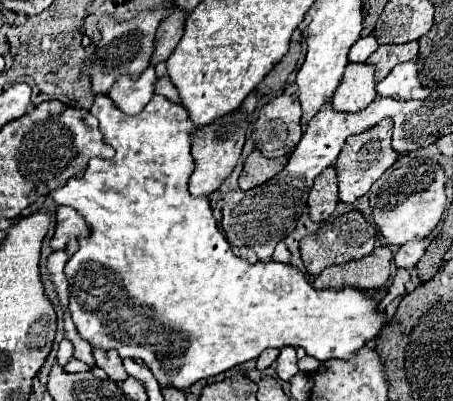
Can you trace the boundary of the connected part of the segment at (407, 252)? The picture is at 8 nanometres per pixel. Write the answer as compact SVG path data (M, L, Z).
M423 239L423 241L409 241L407 245L401 245L399 251L395 253L395 267L397 269L413 269L417 265L417 261L421 259L421 255L425 253L429 245L429 239Z

